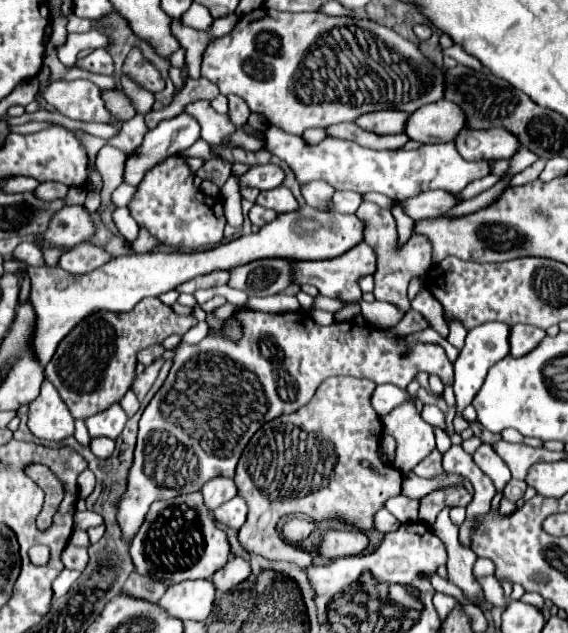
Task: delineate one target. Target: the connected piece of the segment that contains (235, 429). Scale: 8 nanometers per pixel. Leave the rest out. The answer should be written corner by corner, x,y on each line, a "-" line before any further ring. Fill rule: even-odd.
217,296
201,305
207,312
207,336
199,344
177,344
173,348
175,356
169,376
141,416
129,486
119,500
117,512
127,540
133,540
155,500
201,490
215,474
233,478
239,456
251,436
263,426
263,418
269,422
281,414
299,410
329,376
367,378
375,384
389,382
403,390
417,372
437,374
445,384
453,382
453,364
449,364
441,346
423,342
407,346
403,336
375,324
333,322
319,326
301,310
277,314
237,312
233,318
241,326
243,336
233,342
221,332
225,320
213,316
213,310
226,302
-
281,370
283,400
277,392
277,376
-
199,442
215,442
215,454
201,450
-
179,446
181,454
175,456

